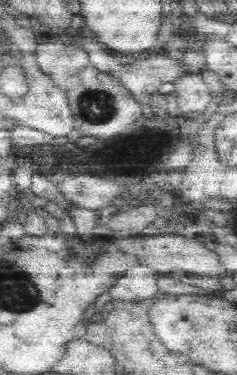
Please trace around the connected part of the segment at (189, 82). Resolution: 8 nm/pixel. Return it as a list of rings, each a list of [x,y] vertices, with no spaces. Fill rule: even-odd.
[[[201,74],[181,77],[173,84],[180,114],[193,117],[211,109],[208,86]]]

